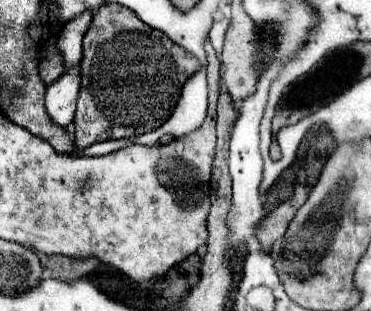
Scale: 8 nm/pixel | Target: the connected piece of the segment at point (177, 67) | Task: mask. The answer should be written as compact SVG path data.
M104 4L100 6L90 22L84 36L84 58L82 58L82 88L78 96L74 116L74 144L78 150L110 138L136 138L156 130L174 110L184 82L200 68L196 56L174 44L164 32L154 30L126 6Z

